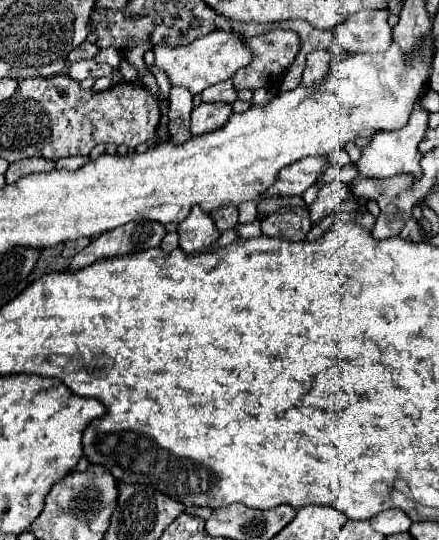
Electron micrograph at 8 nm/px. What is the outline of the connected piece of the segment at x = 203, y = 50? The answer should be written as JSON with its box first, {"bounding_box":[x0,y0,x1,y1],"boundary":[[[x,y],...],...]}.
{"bounding_box":[154,29,252,95],"boundary":[[[214,29],[210,35],[200,37],[182,47],[158,45],[154,47],[154,55],[156,55],[154,63],[168,73],[170,83],[190,89],[192,95],[202,93],[206,87],[216,85],[224,79],[230,79],[240,67],[246,67],[252,59],[252,53],[246,47],[244,39],[234,31],[222,31],[222,29]]]}

